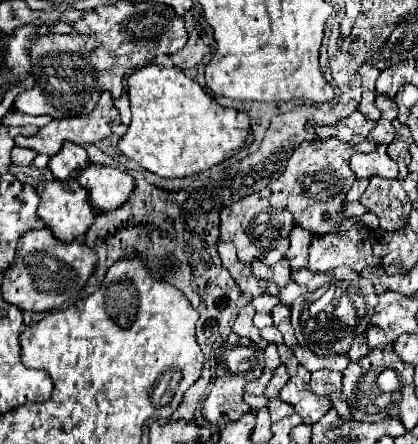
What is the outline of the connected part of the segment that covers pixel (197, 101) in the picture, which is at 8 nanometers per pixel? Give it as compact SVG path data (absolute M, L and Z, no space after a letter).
M146 64L128 78L132 122L120 138L118 150L160 178L186 178L204 172L250 142L250 118L234 108L224 108L180 68Z

